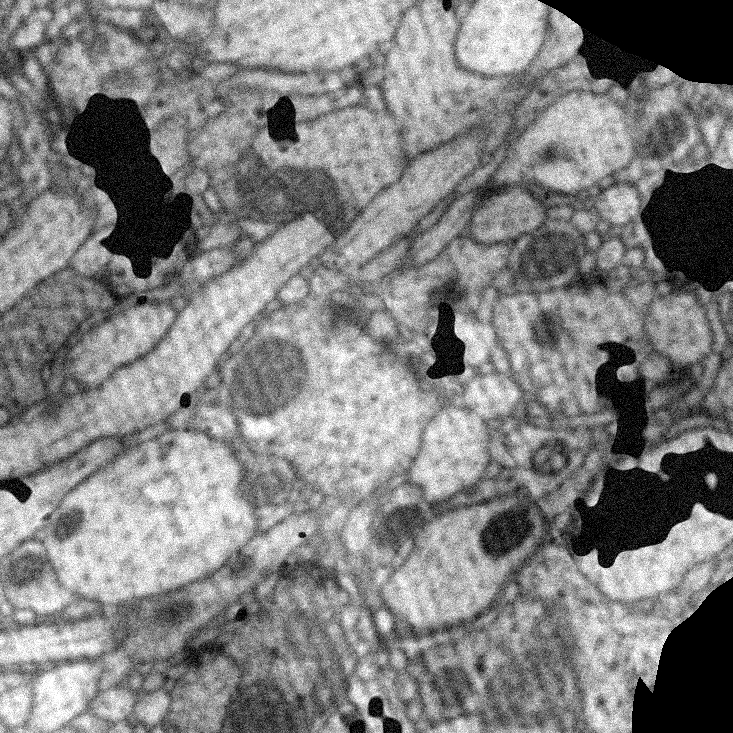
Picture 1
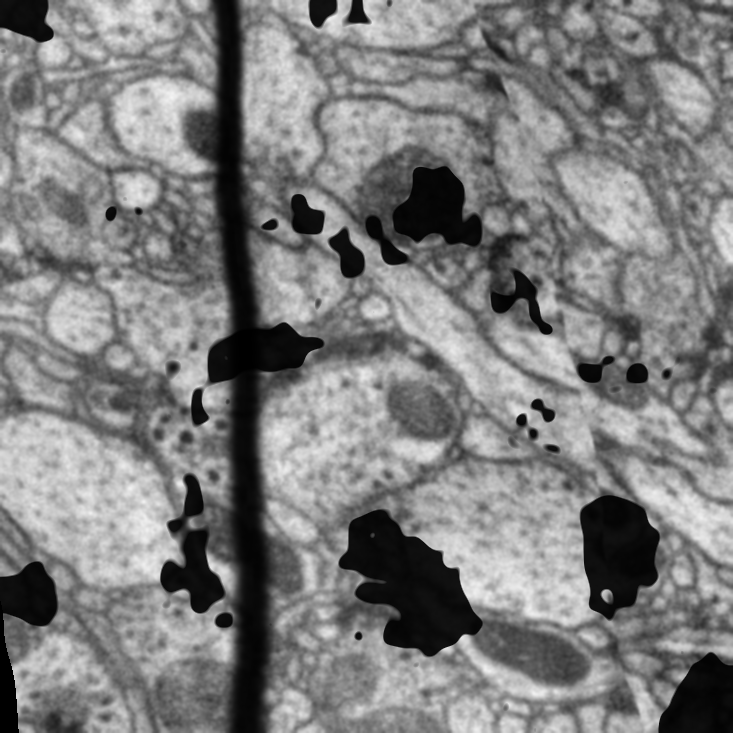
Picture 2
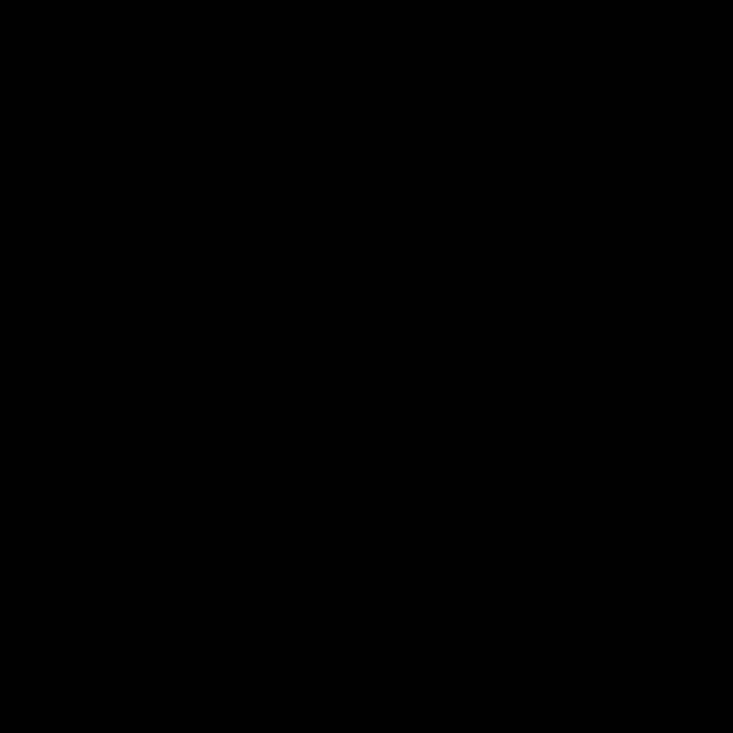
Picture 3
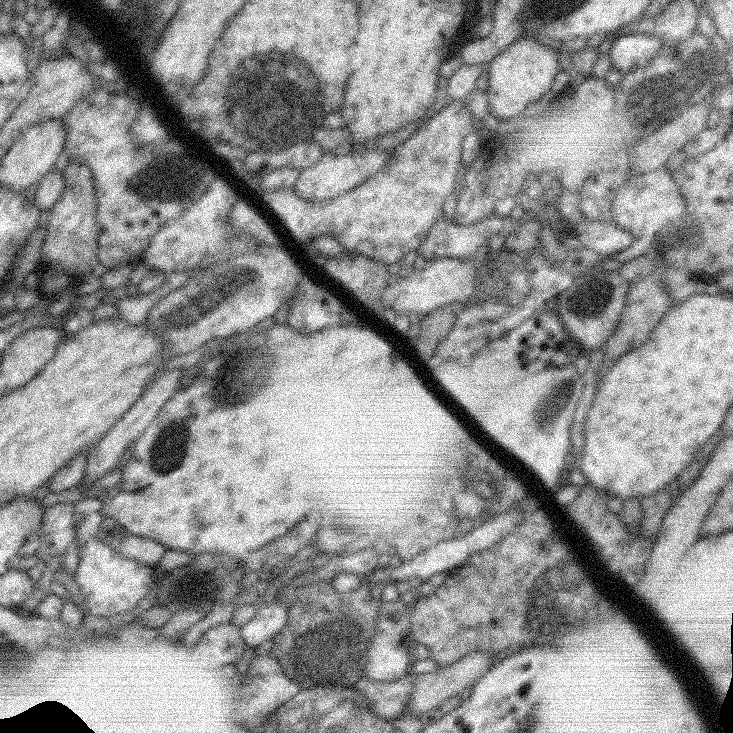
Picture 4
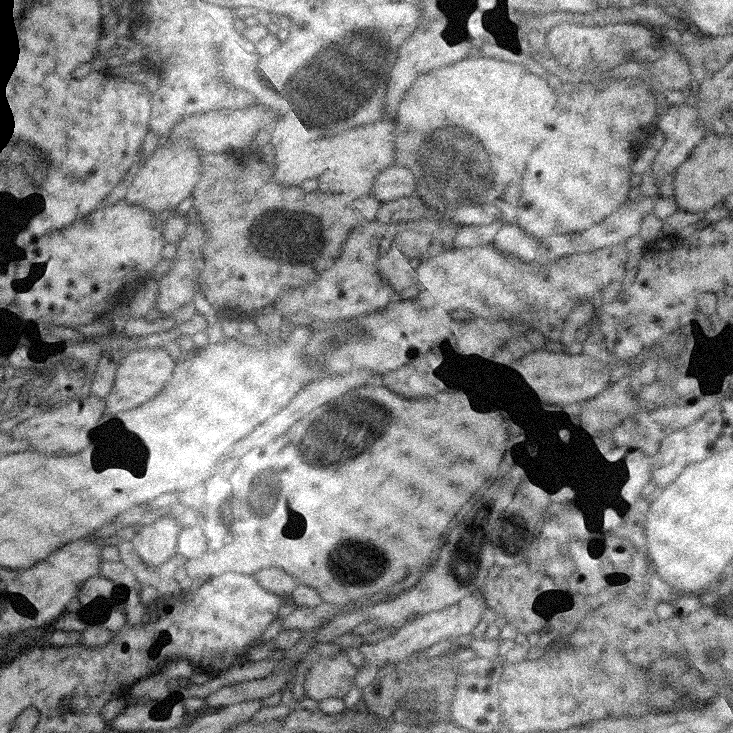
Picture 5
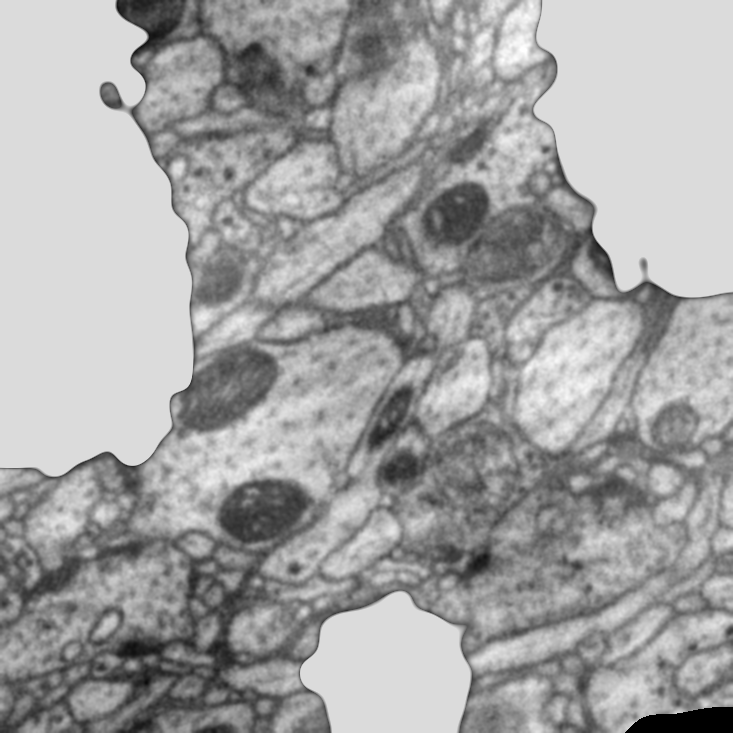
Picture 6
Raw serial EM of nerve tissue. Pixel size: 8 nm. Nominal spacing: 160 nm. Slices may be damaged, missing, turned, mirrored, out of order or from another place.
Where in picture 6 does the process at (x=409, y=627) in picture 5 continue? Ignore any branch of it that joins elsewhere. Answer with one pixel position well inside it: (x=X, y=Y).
(x=382, y=530)

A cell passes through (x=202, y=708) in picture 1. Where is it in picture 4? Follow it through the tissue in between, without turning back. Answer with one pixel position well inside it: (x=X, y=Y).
(x=264, y=688)

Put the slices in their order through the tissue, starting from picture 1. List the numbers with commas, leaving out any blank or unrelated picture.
1, 2, 4, 5, 6

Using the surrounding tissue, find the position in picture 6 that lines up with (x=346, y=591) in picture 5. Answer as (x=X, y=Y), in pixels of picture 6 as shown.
(x=247, y=544)

